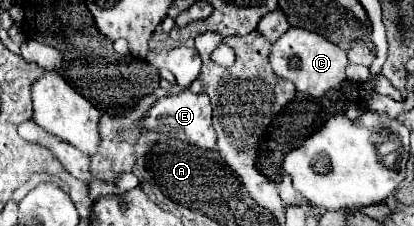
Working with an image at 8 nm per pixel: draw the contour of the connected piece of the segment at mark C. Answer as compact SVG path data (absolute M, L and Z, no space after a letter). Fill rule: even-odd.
M289 27L287 33L283 33L271 49L269 55L271 67L273 71L283 77L289 79L297 91L313 95L313 97L321 97L323 93L327 93L329 89L337 89L343 81L345 81L345 67L347 67L347 53L333 45L331 41L327 41L325 37L307 31L307 29L297 29L297 27ZM291 59L299 59L297 67L289 67Z

